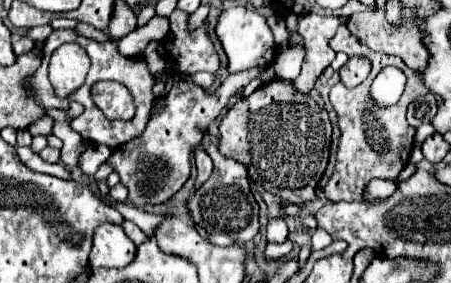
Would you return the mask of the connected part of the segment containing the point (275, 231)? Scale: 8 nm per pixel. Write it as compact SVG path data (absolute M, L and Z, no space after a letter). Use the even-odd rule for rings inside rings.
M275 217L267 225L267 241L269 243L271 241L281 241L283 243L283 239L287 239L287 223L285 223L283 217Z

